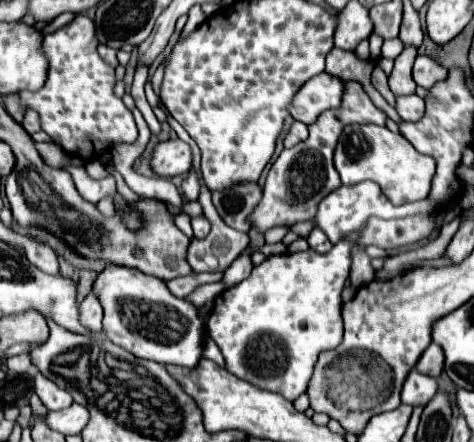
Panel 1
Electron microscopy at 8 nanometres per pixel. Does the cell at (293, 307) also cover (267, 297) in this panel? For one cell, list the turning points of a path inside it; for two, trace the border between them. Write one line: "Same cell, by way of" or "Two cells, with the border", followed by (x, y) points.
Same cell, by way of (280, 305)

